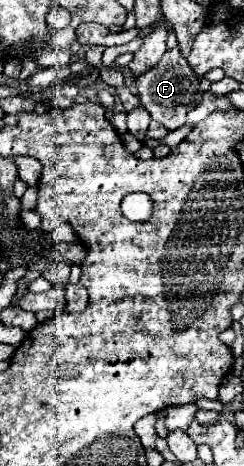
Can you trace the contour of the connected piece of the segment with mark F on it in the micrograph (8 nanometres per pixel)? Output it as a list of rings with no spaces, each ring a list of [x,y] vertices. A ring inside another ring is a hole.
[[[179,48],[165,52],[161,62],[157,62],[157,66],[153,66],[145,74],[137,76],[135,84],[137,84],[141,104],[147,108],[151,118],[161,122],[169,132],[183,126],[187,112],[191,108],[195,108],[203,98],[203,94],[199,90],[199,82],[197,82],[197,78],[193,78],[193,72],[189,70],[187,60],[183,60]]]

